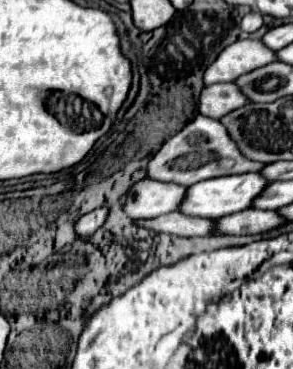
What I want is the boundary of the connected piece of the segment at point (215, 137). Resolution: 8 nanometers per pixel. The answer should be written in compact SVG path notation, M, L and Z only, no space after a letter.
M197 115L177 135L173 135L171 139L167 139L163 143L163 147L149 161L147 175L155 181L165 181L165 183L169 181L169 183L189 187L189 185L199 183L203 179L249 173L249 171L261 171L261 167L263 167L263 163L253 163L253 161L245 159L237 151L237 147L233 147L233 141L229 139L225 127L221 127L219 121Z

